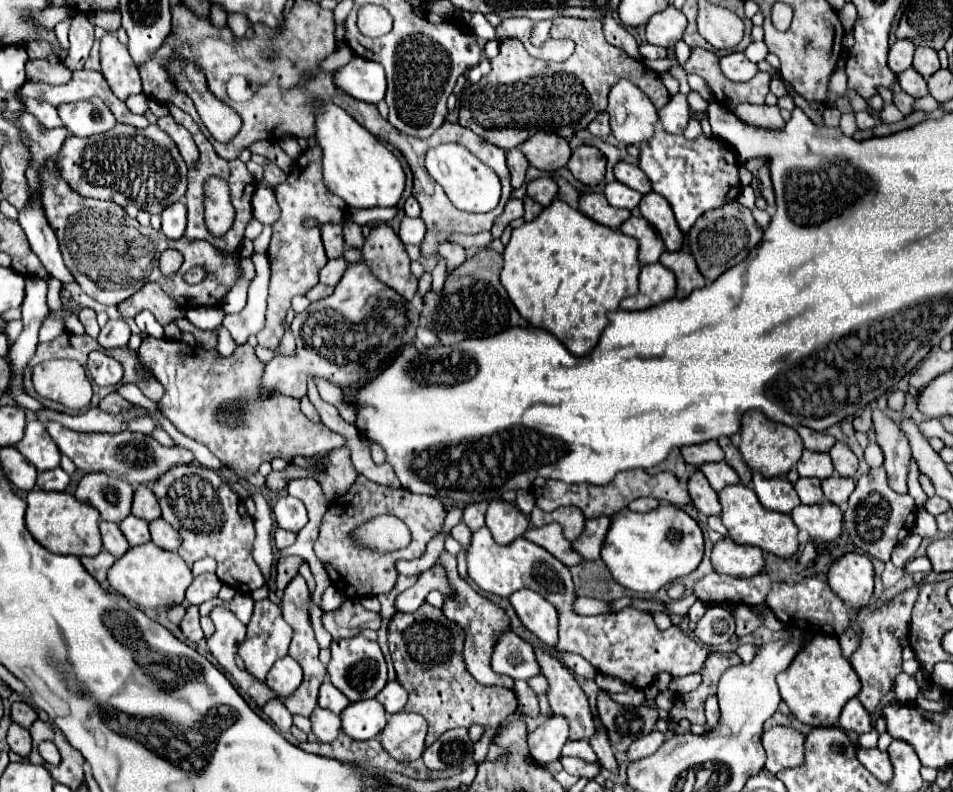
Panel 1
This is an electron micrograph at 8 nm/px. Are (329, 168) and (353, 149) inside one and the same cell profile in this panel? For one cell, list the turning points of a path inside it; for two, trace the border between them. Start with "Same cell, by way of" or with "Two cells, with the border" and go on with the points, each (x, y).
Same cell, by way of (338, 158)

